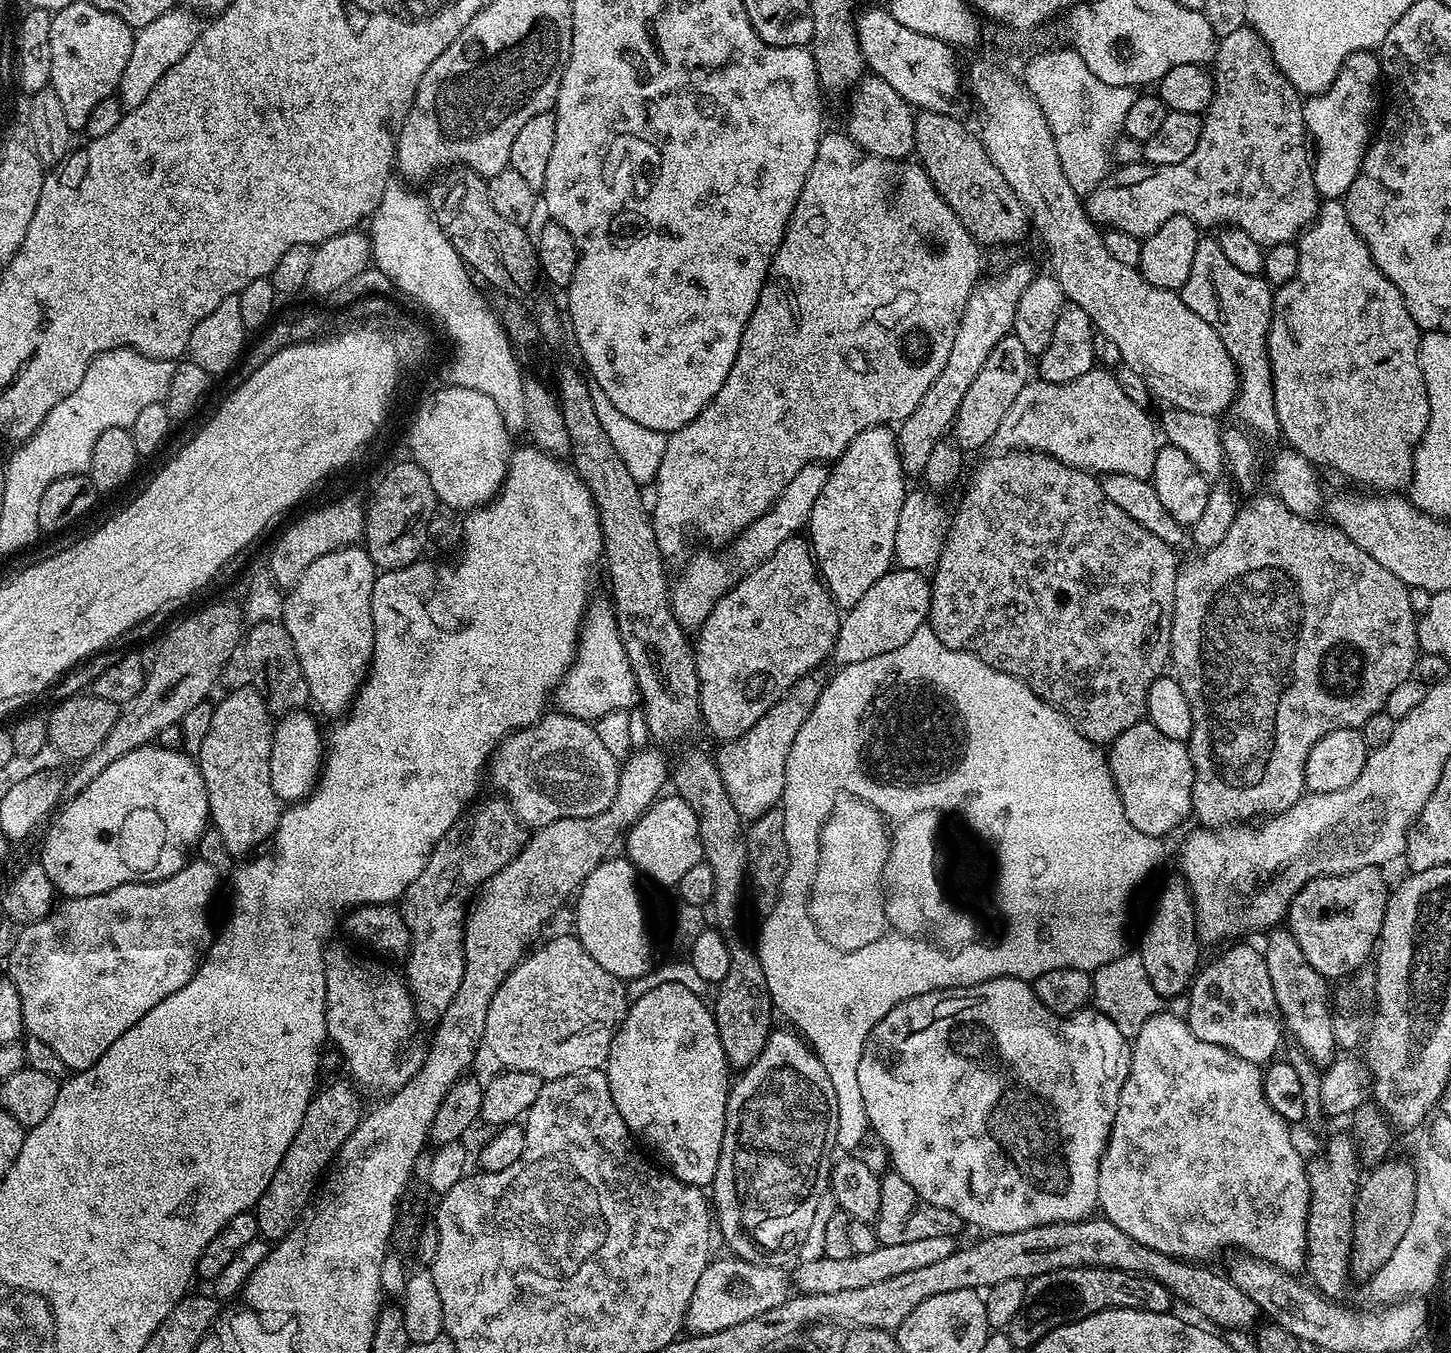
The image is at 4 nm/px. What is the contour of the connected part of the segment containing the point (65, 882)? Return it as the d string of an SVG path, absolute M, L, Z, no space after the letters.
M156 742L130 750L118 762L110 762L78 798L67 801L59 811L44 836L44 849L38 862L46 870L53 889L64 898L93 896L123 884L173 876L184 868L210 824L208 795L197 761L183 751L162 748Z

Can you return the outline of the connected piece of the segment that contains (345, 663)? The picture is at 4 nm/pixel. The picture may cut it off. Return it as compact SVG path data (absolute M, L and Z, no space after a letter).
M363 547L339 548L337 552L322 554L322 558L310 562L303 576L287 589L283 597L282 622L292 636L296 660L306 678L311 703L316 703L326 715L332 716L331 718L340 718L347 713L372 666L372 647L376 629L372 617L372 591L377 575L378 569Z

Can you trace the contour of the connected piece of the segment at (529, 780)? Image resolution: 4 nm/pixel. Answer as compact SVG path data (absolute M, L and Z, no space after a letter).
M559 710L549 711L529 728L518 728L509 732L490 757L492 784L499 795L507 800L516 819L529 829L545 828L550 822L562 818L596 816L610 806L620 784L621 765L616 764L608 744L595 732L593 725L576 716L565 716Z

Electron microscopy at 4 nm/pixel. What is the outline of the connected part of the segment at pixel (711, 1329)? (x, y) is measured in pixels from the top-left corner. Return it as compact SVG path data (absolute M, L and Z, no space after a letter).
M713 1259L706 1270L702 1270L702 1278L698 1278L698 1286L694 1286L694 1294L690 1294L690 1302L684 1311L682 1328L685 1333L705 1336L721 1332L788 1300L790 1280L780 1273L779 1267L727 1259Z

